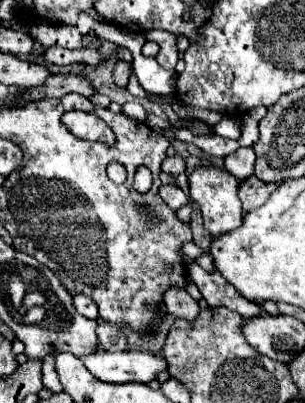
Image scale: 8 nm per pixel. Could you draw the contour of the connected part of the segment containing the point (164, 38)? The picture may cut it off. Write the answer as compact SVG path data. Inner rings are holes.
M149 30L149 40L155 40L159 44L157 62L167 70L175 70L175 64L179 58L177 36L171 32L163 32L163 30Z

